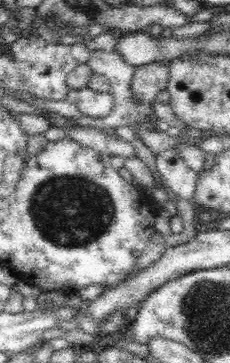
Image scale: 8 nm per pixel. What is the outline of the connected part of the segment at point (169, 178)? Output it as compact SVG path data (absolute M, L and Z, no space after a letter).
M178 147L168 148L157 155L156 168L164 176L172 197L192 201L196 195L198 174L194 172L178 153Z

